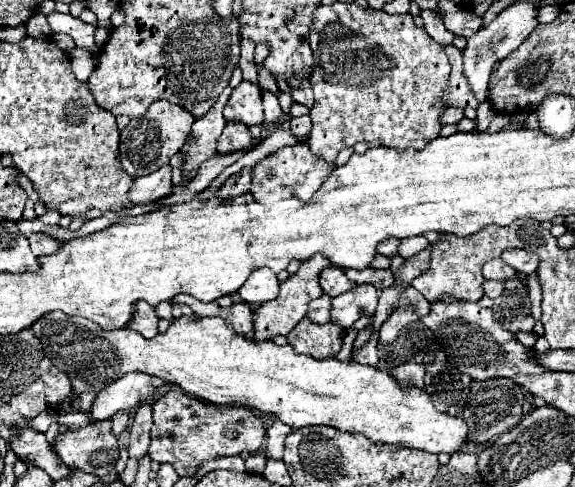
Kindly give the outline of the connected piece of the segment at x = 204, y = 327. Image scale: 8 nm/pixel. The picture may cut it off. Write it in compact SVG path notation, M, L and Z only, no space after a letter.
M53 311L37 319L31 331L39 337L43 351L51 359L51 363L61 367L69 375L75 393L87 393L87 391L99 393L103 387L123 377L125 373L139 371L175 383L185 393L213 405L245 405L261 413L275 413L283 423L291 425L293 429L307 425L329 425L339 431L361 433L373 443L415 447L415 449L425 449L429 453L449 453L449 455L457 453L467 443L469 435L469 427L463 417L439 413L433 407L427 391L419 387L403 389L397 379L371 365L337 361L337 359L317 361L309 355L295 355L291 345L279 347L273 341L253 343L247 337L233 333L231 327L219 317L191 319L183 315L173 319L173 323L167 327L165 333L157 333L153 339L145 339L143 335L127 327L121 327L117 331L103 331L97 323L89 319L69 317L63 311Z

